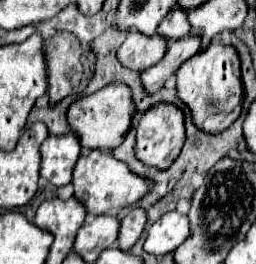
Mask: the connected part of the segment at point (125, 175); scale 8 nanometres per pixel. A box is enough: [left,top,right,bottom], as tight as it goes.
[71,150,149,216]

